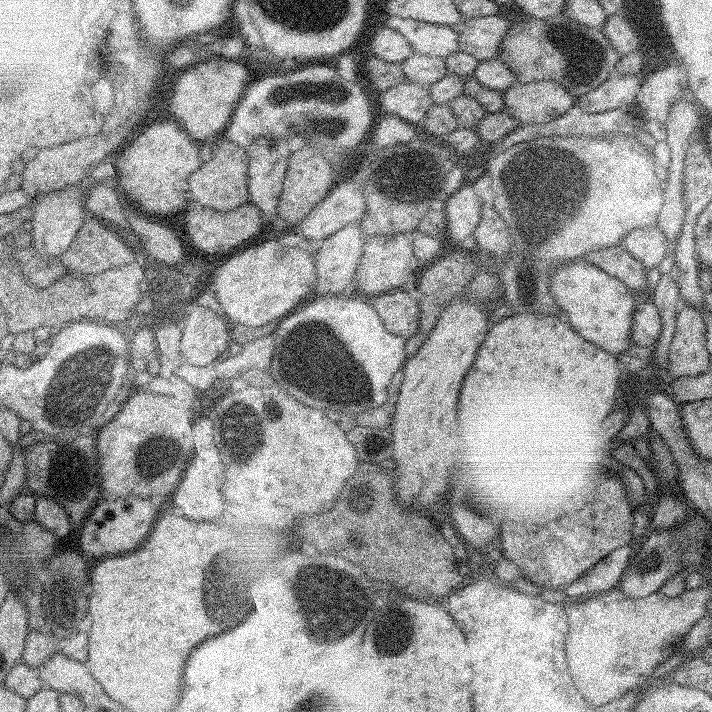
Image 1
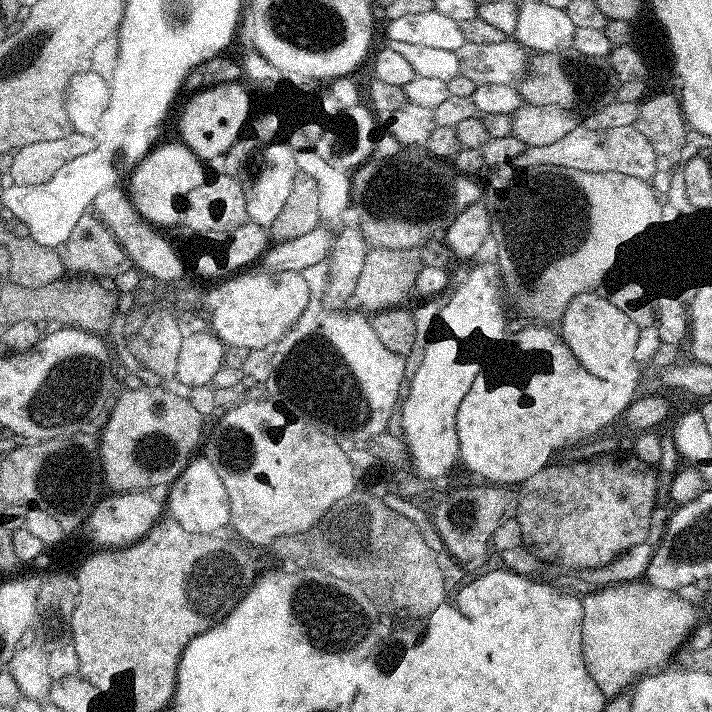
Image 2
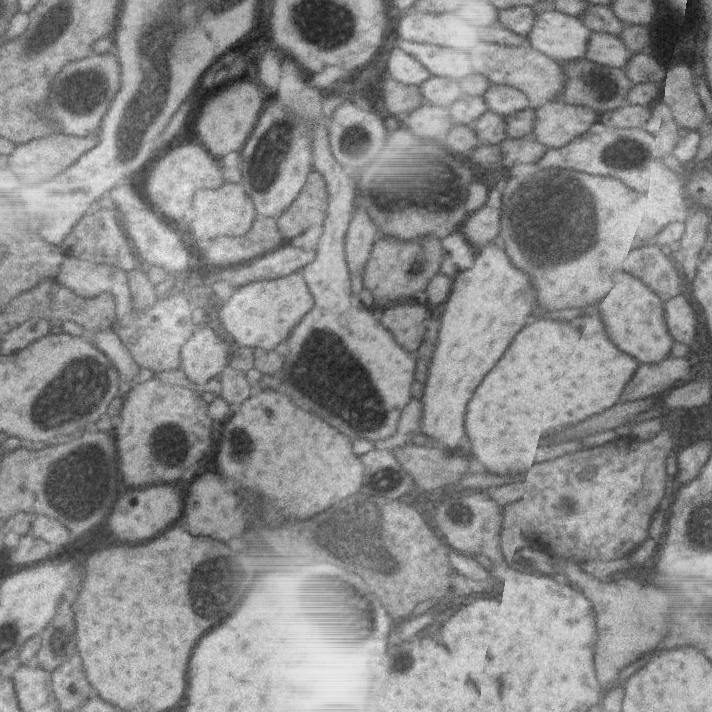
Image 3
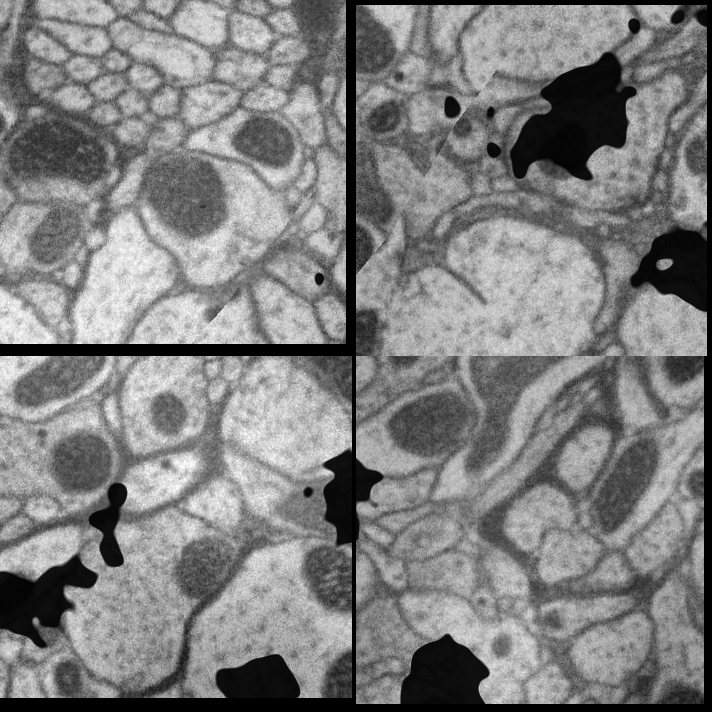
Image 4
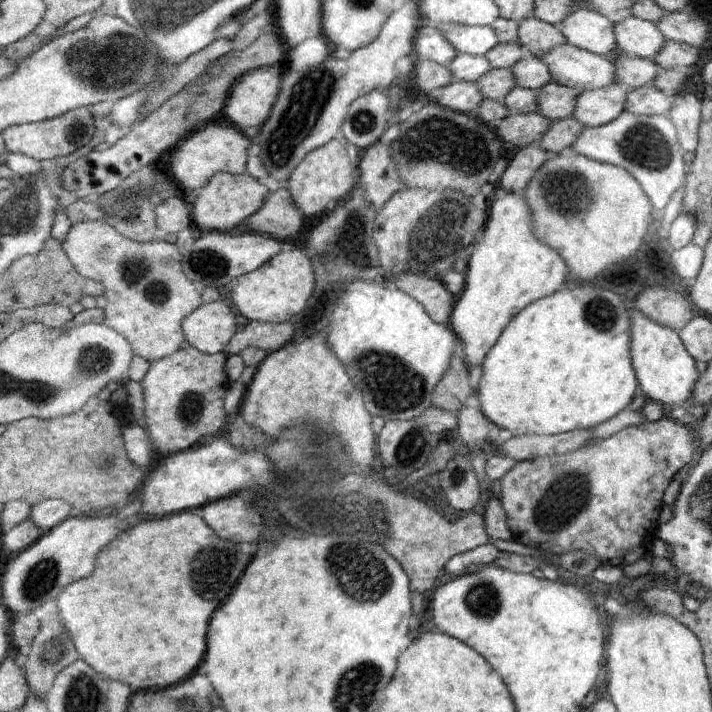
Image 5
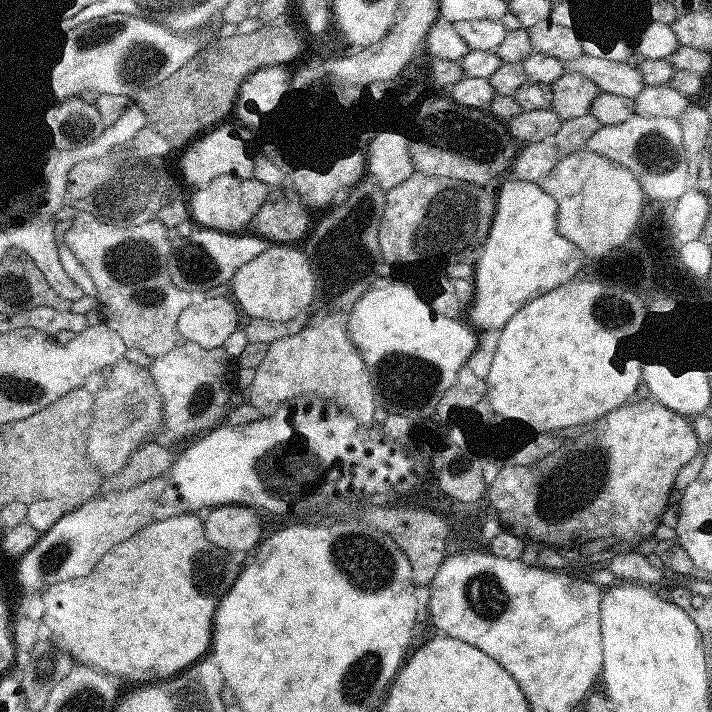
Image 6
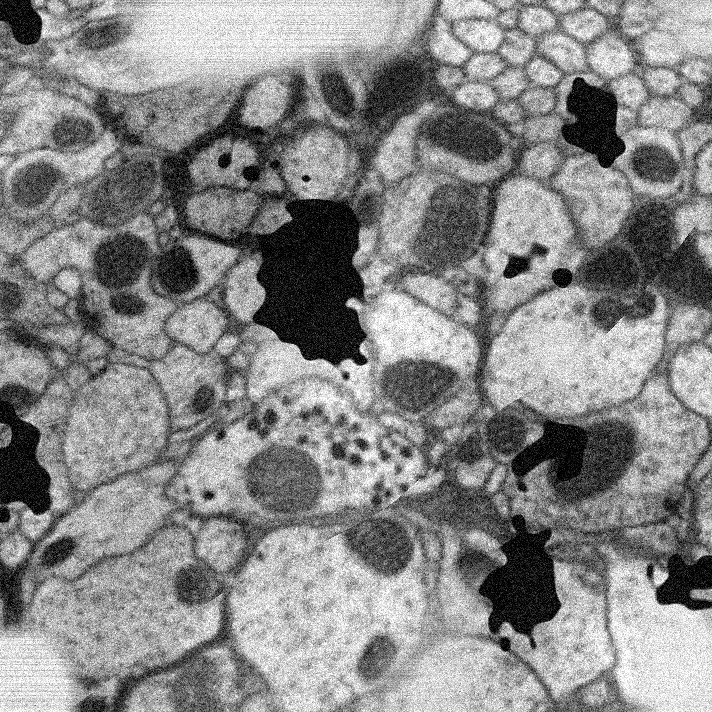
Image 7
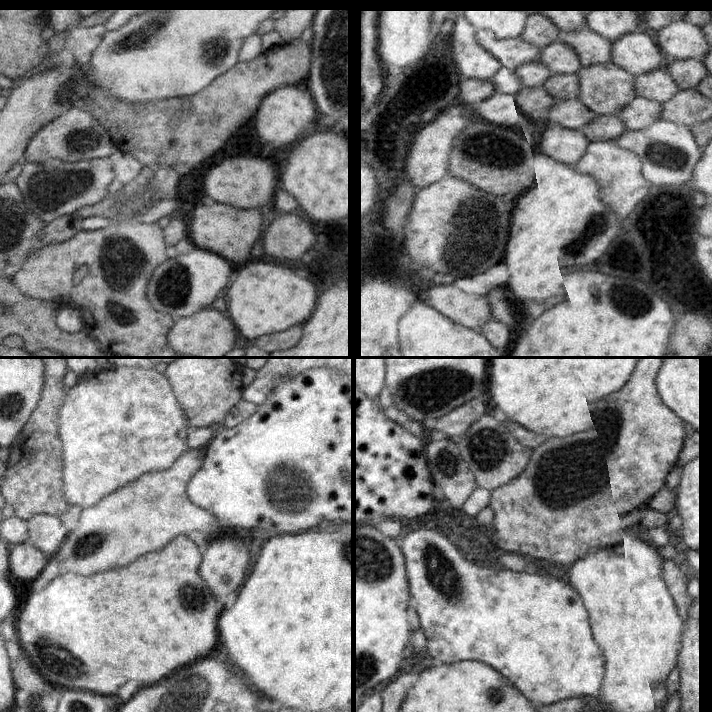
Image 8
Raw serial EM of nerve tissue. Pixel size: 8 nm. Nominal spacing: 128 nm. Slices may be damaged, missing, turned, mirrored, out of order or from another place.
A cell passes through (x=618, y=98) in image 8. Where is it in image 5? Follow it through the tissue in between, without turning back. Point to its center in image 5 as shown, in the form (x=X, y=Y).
(x=556, y=102)

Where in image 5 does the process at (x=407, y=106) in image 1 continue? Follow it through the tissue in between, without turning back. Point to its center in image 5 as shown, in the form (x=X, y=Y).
(x=463, y=97)

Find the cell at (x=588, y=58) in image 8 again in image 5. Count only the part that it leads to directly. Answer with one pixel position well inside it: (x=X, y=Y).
(x=538, y=37)

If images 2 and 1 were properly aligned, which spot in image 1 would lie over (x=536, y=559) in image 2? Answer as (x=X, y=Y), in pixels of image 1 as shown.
(x=524, y=561)

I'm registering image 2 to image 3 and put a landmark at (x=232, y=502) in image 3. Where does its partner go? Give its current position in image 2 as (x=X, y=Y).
(x=228, y=499)

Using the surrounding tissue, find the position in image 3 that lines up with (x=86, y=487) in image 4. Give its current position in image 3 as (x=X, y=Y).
(x=94, y=508)

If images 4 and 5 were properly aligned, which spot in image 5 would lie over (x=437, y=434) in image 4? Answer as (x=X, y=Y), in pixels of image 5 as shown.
(x=98, y=77)

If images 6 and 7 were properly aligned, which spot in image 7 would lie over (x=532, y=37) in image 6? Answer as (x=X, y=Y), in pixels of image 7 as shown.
(x=523, y=44)

